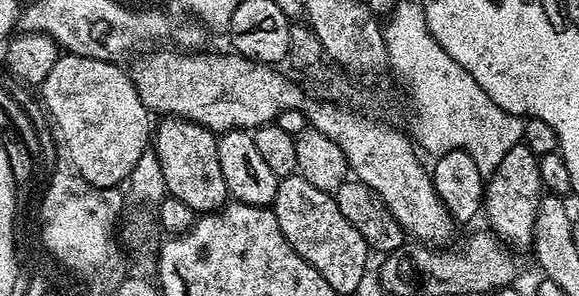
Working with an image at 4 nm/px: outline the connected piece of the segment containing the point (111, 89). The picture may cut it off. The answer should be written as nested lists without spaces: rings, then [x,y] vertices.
[[[62,55],[55,67],[51,67],[51,75],[47,75],[39,87],[39,93],[45,96],[45,105],[57,124],[56,132],[65,140],[64,152],[73,160],[78,175],[85,180],[82,182],[94,189],[112,189],[128,182],[135,163],[139,163],[139,155],[146,153],[151,145],[151,114],[139,99],[132,76],[121,68],[112,61]]]

